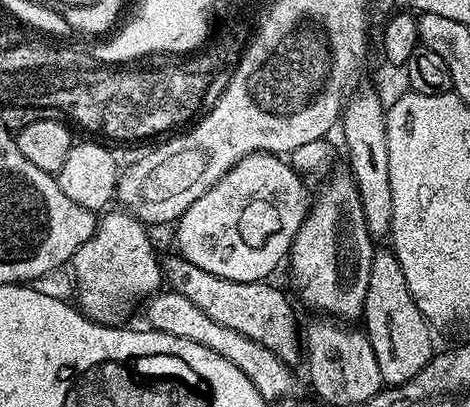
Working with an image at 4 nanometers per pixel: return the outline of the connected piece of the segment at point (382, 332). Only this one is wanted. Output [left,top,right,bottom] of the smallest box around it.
[362,249,433,386]

